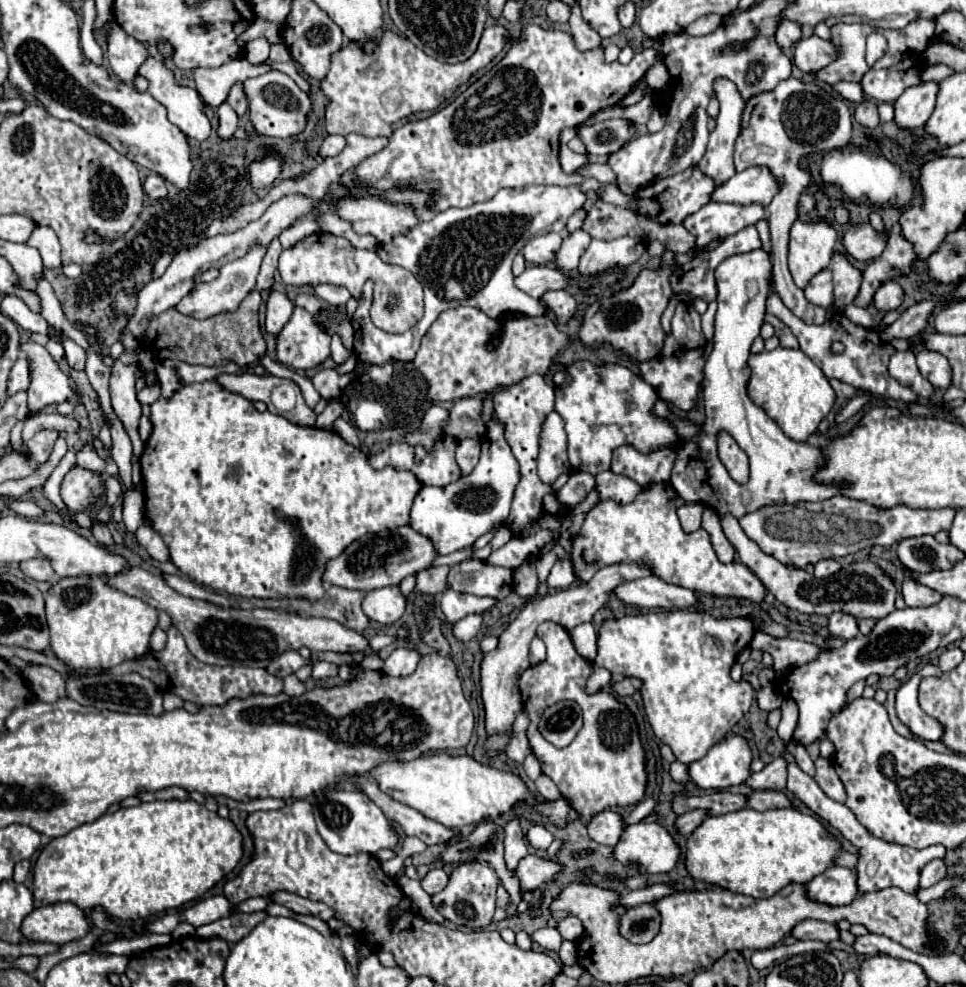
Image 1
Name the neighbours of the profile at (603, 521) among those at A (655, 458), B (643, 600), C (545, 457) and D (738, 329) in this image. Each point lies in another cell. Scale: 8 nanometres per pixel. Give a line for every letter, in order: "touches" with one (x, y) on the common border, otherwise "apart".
A: touches (656, 483)
B: touches (674, 584)
C: apart
D: touches (673, 488)

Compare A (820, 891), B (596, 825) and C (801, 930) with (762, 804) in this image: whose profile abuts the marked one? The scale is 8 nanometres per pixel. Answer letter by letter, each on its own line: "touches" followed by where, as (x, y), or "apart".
A: apart
B: apart
C: apart

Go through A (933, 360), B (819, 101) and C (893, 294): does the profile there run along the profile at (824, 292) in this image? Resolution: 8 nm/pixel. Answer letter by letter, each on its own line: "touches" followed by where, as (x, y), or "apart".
A: apart
B: touches (812, 302)
C: apart

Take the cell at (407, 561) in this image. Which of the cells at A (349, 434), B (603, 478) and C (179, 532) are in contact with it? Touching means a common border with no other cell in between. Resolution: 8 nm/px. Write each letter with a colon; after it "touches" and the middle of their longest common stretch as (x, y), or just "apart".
A: apart
B: apart
C: touches (352, 542)

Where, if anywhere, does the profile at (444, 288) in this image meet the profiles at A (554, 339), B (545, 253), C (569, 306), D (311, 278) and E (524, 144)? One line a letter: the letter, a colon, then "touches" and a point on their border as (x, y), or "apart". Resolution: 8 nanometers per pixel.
A: touches (476, 308)
B: touches (538, 235)
C: touches (541, 304)
D: touches (372, 289)
E: touches (514, 187)

